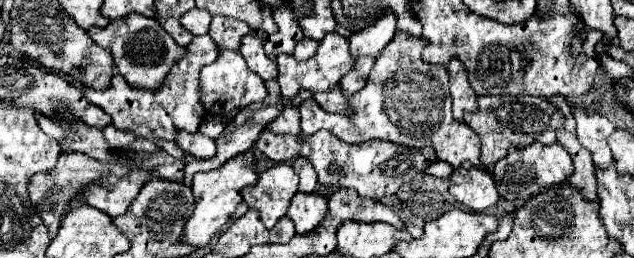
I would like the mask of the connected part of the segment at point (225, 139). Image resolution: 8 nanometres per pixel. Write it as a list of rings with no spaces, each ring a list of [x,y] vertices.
[[[271,80],[271,82],[267,82],[265,86],[267,86],[267,90],[271,90],[269,96],[267,96],[261,104],[255,104],[255,106],[251,104],[251,106],[247,106],[245,112],[239,112],[239,116],[237,116],[233,122],[229,122],[229,126],[225,126],[223,134],[215,140],[215,144],[217,144],[217,154],[215,154],[213,158],[195,158],[195,156],[187,154],[185,150],[181,150],[175,142],[155,142],[161,150],[165,150],[165,152],[171,154],[173,158],[185,162],[185,178],[183,178],[185,186],[191,186],[193,174],[197,174],[197,172],[207,172],[207,170],[213,170],[213,168],[219,168],[219,166],[223,166],[229,158],[235,158],[237,154],[243,154],[243,152],[247,152],[249,148],[253,148],[253,144],[255,144],[255,140],[257,140],[261,128],[265,128],[269,122],[273,122],[273,118],[277,118],[277,116],[281,114],[281,110],[283,110],[285,104],[283,104],[283,98],[281,98],[281,92],[279,92],[277,82]]]

